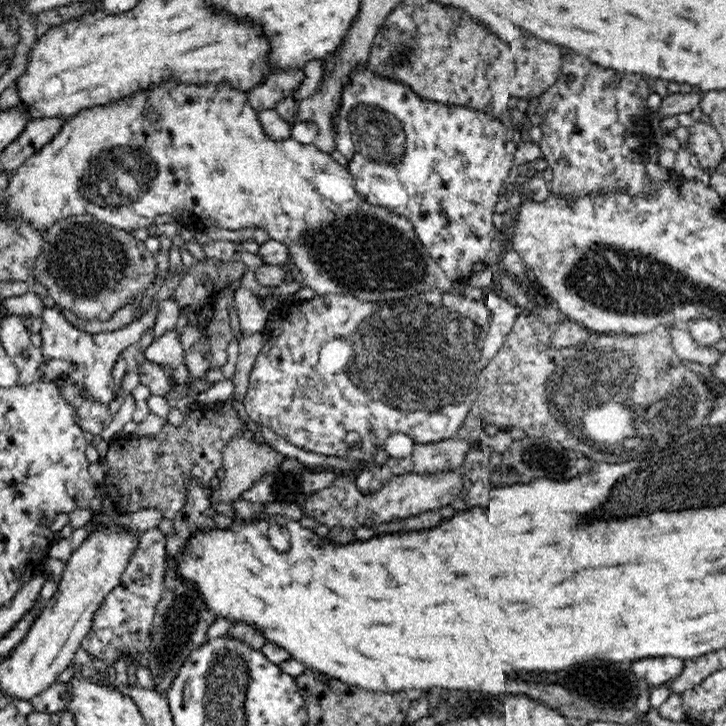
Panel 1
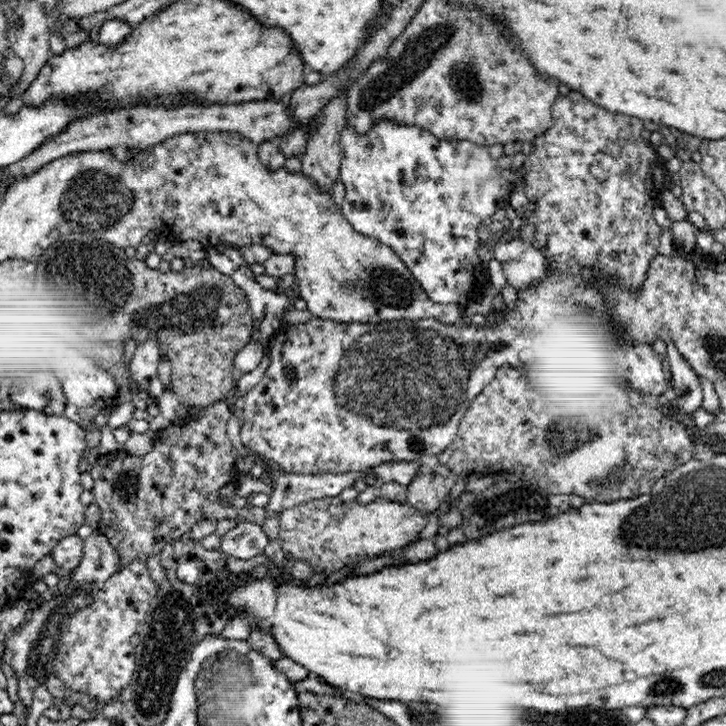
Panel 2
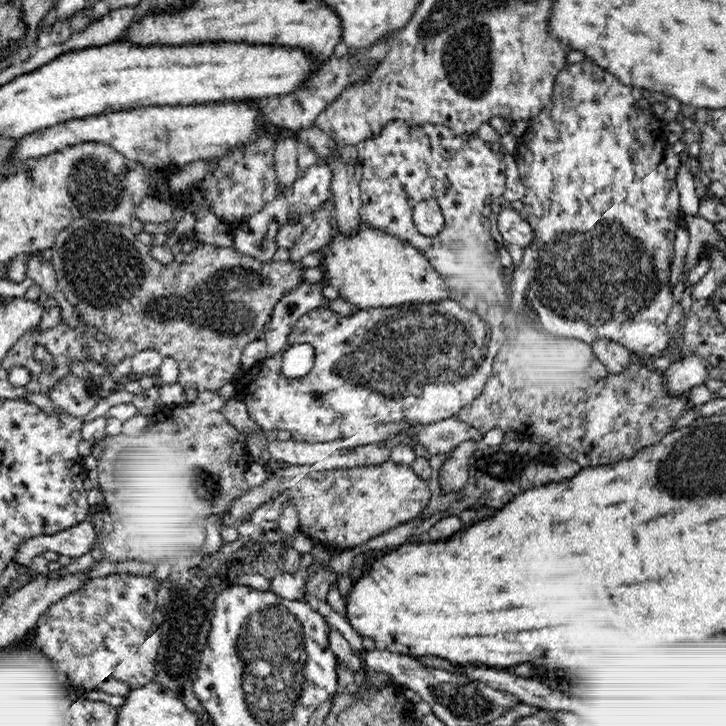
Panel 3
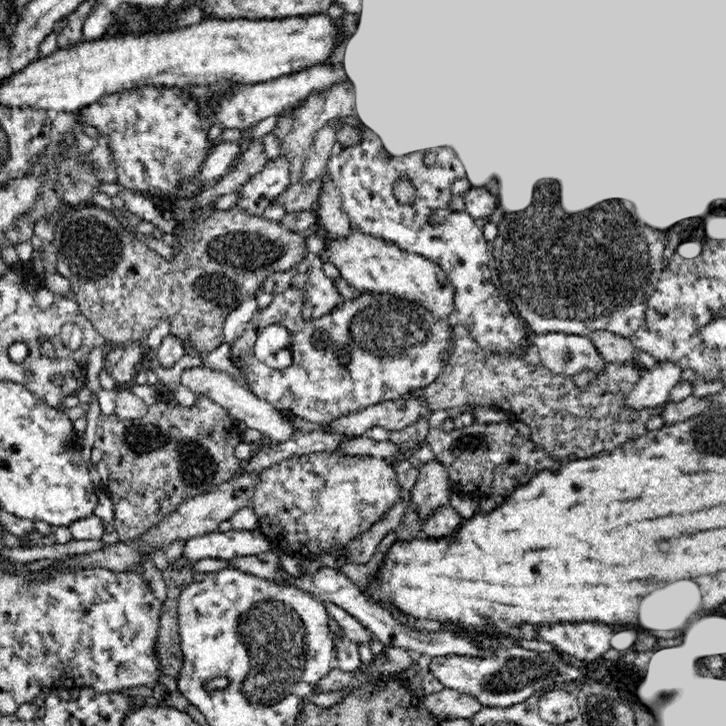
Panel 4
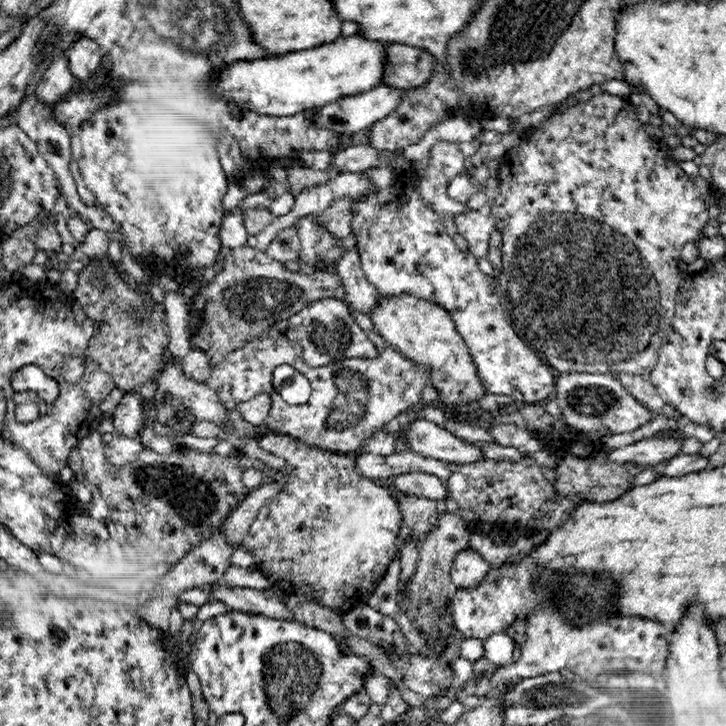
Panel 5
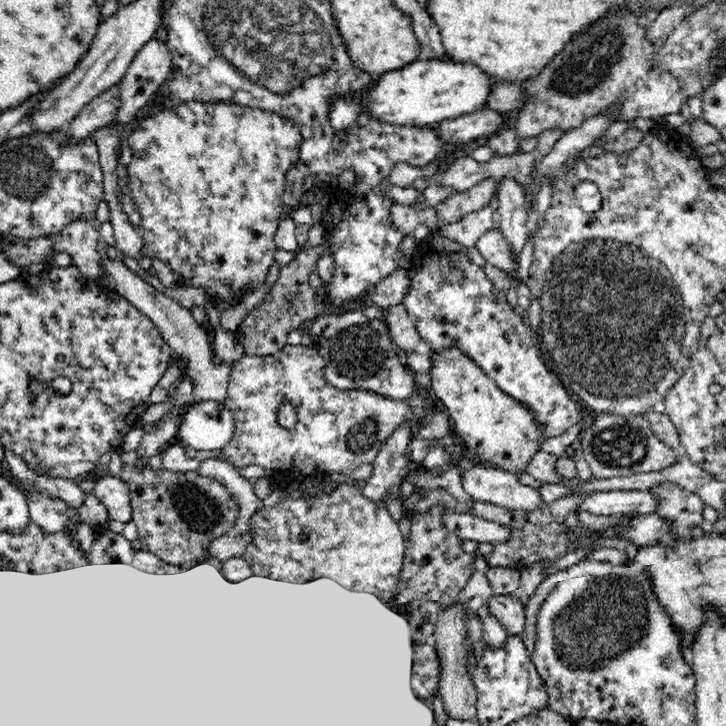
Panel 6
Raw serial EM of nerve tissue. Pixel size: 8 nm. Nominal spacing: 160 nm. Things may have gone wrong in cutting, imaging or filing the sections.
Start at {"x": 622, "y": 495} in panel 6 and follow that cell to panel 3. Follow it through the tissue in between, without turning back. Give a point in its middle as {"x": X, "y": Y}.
{"x": 689, "y": 373}

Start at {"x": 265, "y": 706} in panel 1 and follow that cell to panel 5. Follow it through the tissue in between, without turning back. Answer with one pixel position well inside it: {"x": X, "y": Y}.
{"x": 286, "y": 682}

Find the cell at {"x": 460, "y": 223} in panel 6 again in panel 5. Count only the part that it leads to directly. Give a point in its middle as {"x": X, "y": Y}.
{"x": 447, "y": 159}

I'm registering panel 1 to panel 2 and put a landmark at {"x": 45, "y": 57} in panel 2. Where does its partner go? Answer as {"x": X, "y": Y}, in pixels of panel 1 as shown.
{"x": 53, "y": 40}

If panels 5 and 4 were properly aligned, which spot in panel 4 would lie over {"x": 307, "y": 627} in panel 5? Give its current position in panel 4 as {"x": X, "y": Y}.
{"x": 305, "y": 589}

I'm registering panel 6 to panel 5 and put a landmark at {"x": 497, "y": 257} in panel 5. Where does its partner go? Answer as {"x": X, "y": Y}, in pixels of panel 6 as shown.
{"x": 529, "y": 288}

